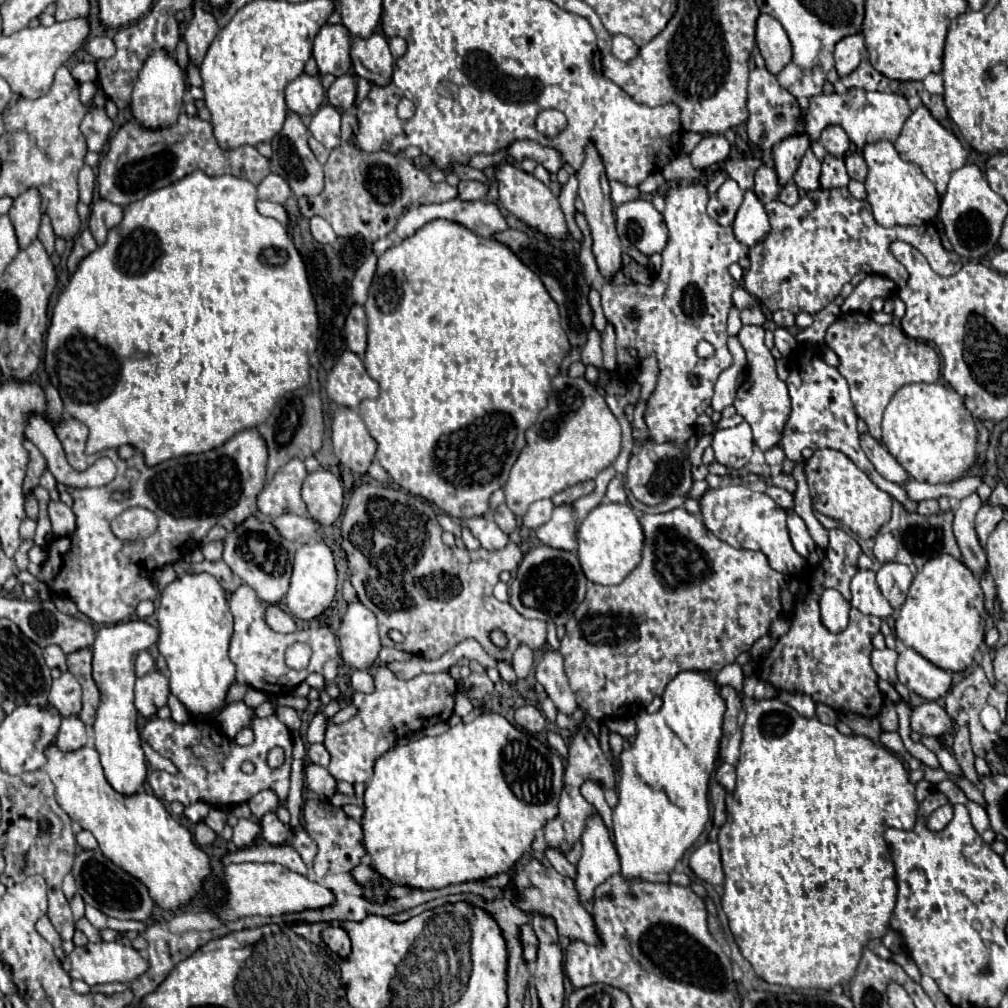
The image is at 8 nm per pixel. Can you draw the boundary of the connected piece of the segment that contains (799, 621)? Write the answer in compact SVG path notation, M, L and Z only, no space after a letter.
M840 528L830 530L830 544L826 548L826 558L814 568L812 574L798 574L800 592L796 594L796 612L792 618L792 628L778 638L776 646L764 658L758 676L760 680L772 684L778 692L788 694L808 694L814 702L822 702L838 712L848 710L860 716L874 718L882 708L882 694L878 690L878 676L872 670L872 636L880 632L882 620L876 616L864 616L860 610L850 608L850 624L846 630L834 634L820 620L820 596L826 588L834 588L844 598L850 600L850 580L858 570L858 542Z

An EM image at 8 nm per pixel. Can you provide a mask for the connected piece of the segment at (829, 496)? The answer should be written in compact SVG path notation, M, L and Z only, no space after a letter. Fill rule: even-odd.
M832 448L814 450L814 454L804 462L806 482L812 496L812 506L824 516L830 516L858 534L862 540L874 538L882 524L890 520L892 498L880 490L848 456Z

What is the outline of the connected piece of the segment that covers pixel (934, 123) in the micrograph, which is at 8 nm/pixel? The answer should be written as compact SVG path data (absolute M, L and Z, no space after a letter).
M918 106L910 118L904 122L904 128L898 136L898 140L894 142L894 148L898 150L900 158L906 160L906 162L912 162L912 164L918 164L920 170L924 172L924 176L936 186L938 194L944 194L946 190L946 184L950 180L950 174L958 168L964 166L966 162L966 152L960 144L960 140L950 132L946 130L930 112L928 108L924 106Z

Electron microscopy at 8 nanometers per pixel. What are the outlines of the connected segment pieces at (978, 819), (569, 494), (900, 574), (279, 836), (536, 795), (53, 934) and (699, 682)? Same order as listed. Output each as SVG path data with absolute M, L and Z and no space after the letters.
M966 802L966 808L968 808L970 818L972 818L972 824L974 824L976 832L982 836L982 840L988 842L988 844L994 842L994 832L992 832L992 828L990 828L986 810L984 810L980 804L976 804L976 802Z
M586 480L586 482L580 482L580 484L572 486L572 488L566 488L564 492L552 496L552 504L554 504L554 506L570 504L572 500L578 500L578 498L582 498L582 496L586 496L586 494L592 494L592 492L594 492L594 486L596 486L594 480Z
M898 562L882 564L880 570L876 572L876 582L878 582L884 598L896 610L904 604L912 578L914 576L912 576L910 568L906 564L898 564Z
M266 812L260 820L260 826L262 826L262 836L264 840L268 840L270 844L274 846L280 846L286 842L288 838L288 828L278 820L276 812Z
M486 712L468 724L460 722L456 726L452 726L448 732L444 732L440 736L424 736L424 738L412 740L408 744L394 746L376 760L374 776L366 784L366 792L364 792L362 844L372 858L372 868L376 868L376 872L380 872L380 876L390 880L392 884L404 884L404 886L418 888L418 890L434 890L434 888L444 888L448 884L462 884L462 882L470 882L470 880L484 880L484 878L498 876L498 874L510 870L516 864L516 860L524 852L530 850L534 832L558 814L558 796L562 790L562 776L564 776L564 764L556 752L552 752L548 746L538 742L534 736L524 734L524 730L518 730L516 726L512 726L504 716Z
M42 916L38 922L36 922L36 930L42 938L46 938L52 946L62 946L62 938L58 936L58 932L54 930L52 922L48 920L48 916Z
M680 672L668 686L666 692L662 696L662 708L656 714L648 714L641 712L635 717L636 726L638 726L638 734L634 744L625 749L618 760L620 760L620 776L618 776L618 804L614 808L614 818L612 818L612 830L614 830L614 842L616 842L616 850L620 856L620 866L622 866L622 876L626 880L644 880L644 882L670 882L670 872L674 870L674 866L680 862L680 858L684 856L684 852L698 840L698 836L704 832L706 822L710 820L710 808L708 808L708 780L710 774L714 770L714 762L718 756L718 744L722 738L722 716L724 716L724 700L718 694L718 686L714 684L714 680L704 674L704 672Z

